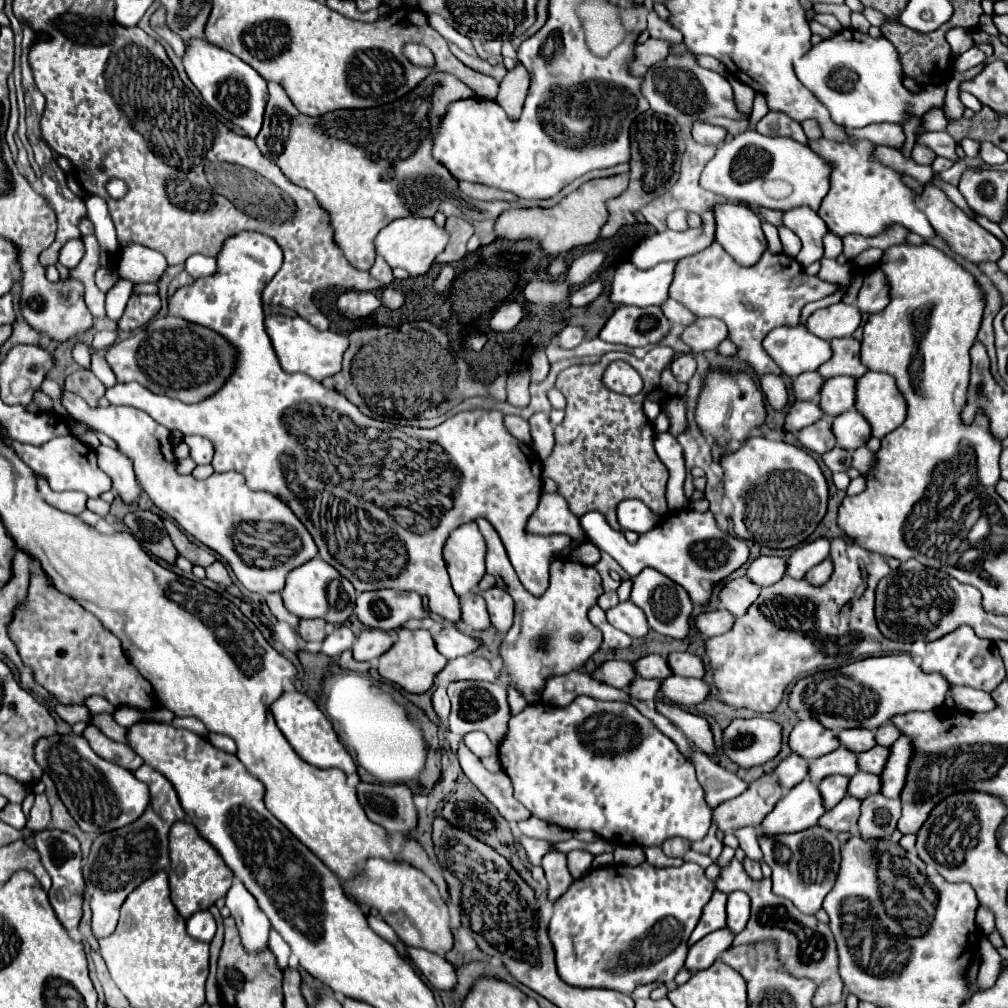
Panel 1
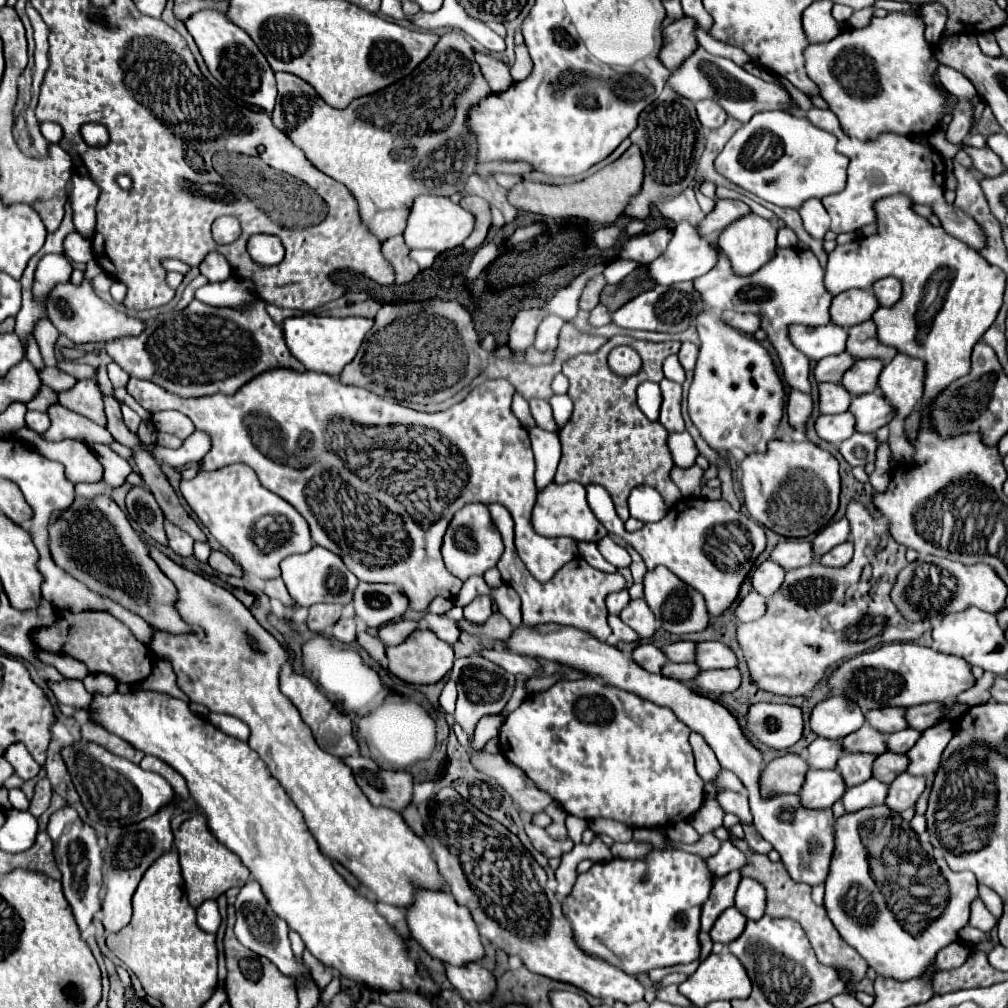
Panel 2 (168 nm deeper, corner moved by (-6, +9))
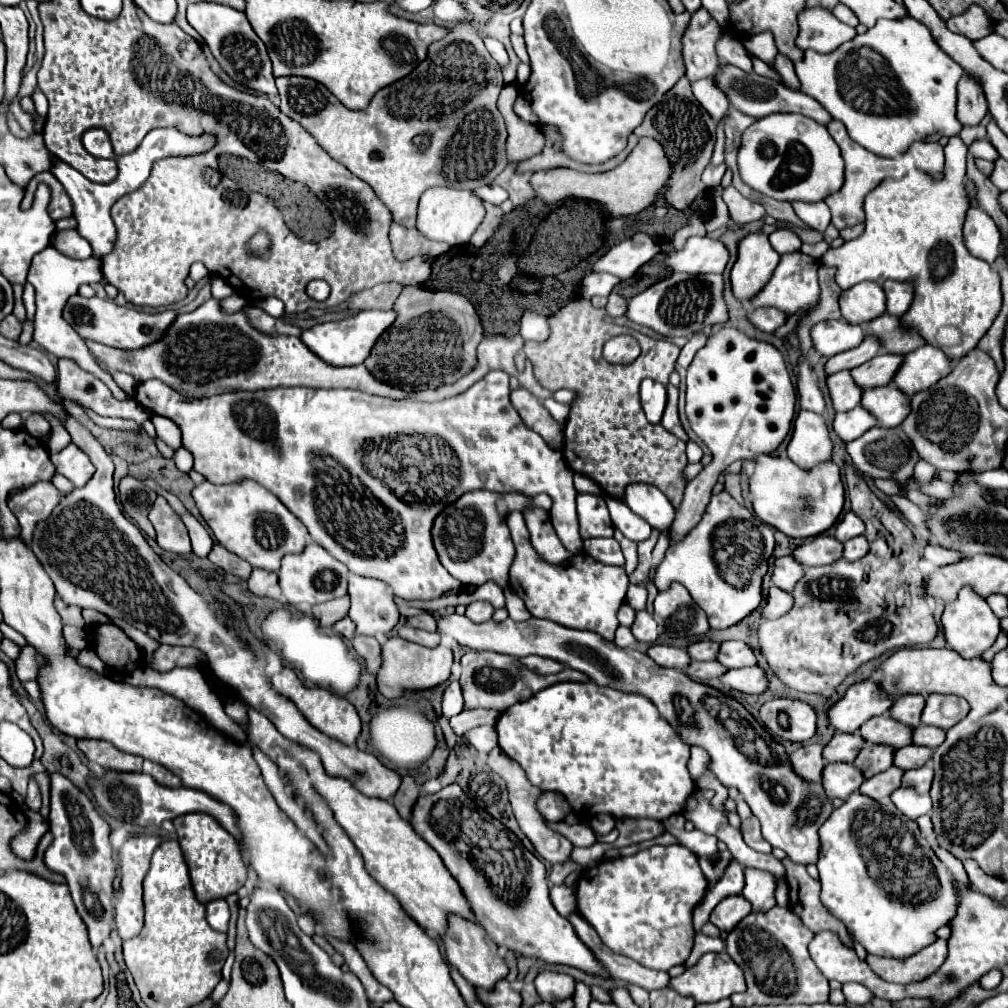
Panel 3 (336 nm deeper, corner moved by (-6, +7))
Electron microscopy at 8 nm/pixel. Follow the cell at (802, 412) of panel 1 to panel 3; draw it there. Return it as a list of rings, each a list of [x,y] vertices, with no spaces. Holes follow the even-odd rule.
[[[840,371],[828,377],[828,393],[834,405],[834,411],[850,411],[860,403],[862,389],[852,381],[850,371]]]

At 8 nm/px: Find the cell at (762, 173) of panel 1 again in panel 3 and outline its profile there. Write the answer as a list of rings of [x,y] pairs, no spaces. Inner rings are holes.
[[[768,115],[742,133],[738,149],[738,171],[746,185],[776,201],[824,201],[830,193],[842,189],[844,161],[840,147],[828,129],[804,115]]]

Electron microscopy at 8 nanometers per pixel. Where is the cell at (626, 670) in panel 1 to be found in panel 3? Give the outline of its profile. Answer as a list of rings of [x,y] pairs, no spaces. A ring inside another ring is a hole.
[[[650,645],[646,649],[646,653],[650,657],[654,657],[654,661],[658,661],[658,665],[666,665],[668,669],[678,669],[678,671],[686,671],[686,665],[690,663],[690,657],[684,649],[678,647],[666,647],[666,645]]]

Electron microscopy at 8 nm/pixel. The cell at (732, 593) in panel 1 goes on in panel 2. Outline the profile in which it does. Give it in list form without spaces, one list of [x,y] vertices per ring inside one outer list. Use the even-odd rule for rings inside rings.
[[[768,559],[760,567],[756,567],[756,571],[752,573],[752,587],[758,589],[758,593],[770,597],[784,583],[784,575],[786,575],[784,567],[780,567],[772,559]]]

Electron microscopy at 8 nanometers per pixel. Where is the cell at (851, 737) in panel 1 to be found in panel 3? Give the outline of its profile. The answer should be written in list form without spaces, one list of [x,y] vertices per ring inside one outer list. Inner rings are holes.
[[[902,695],[894,701],[890,707],[890,717],[896,721],[902,721],[904,725],[910,725],[916,729],[920,725],[920,713],[924,709],[924,697],[922,695]]]

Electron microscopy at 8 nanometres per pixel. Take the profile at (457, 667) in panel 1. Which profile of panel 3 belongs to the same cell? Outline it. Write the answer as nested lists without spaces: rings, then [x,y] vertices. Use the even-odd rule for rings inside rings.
[[[530,655],[530,657],[520,657],[518,659],[520,665],[526,665],[526,669],[534,669],[534,673],[538,675],[550,675],[550,673],[560,673],[564,669],[564,665],[560,665],[558,661],[552,661],[552,659],[544,659],[544,657],[536,657],[536,655]]]

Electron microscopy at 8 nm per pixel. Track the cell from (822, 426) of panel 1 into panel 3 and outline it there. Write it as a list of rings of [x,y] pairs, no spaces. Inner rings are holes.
[[[856,405],[852,411],[846,411],[846,413],[836,413],[832,423],[836,435],[846,443],[864,435],[874,425],[876,425],[876,419],[862,405]]]

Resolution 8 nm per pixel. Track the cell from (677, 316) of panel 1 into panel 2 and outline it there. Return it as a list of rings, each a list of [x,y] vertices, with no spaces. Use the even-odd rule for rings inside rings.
[[[714,313],[698,315],[700,353],[688,393],[688,415],[702,439],[718,453],[734,447],[744,453],[764,453],[784,415],[786,387],[770,353],[752,337],[726,325]]]

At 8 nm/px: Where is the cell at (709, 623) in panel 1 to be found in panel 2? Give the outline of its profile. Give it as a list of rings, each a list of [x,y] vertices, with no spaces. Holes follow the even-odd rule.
[[[750,591],[742,603],[736,607],[736,617],[738,621],[756,621],[766,613],[766,597],[760,595],[758,591]]]

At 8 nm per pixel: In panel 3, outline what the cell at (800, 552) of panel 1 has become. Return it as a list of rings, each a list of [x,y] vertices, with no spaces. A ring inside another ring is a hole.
[[[852,511],[846,513],[844,519],[834,527],[834,537],[838,541],[842,541],[842,543],[848,541],[848,539],[852,539],[852,537],[858,537],[862,533],[864,533],[864,523]]]

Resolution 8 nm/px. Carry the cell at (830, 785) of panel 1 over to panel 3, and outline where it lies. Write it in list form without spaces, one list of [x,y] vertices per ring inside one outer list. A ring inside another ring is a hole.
[[[866,743],[858,757],[854,759],[854,767],[858,771],[864,773],[864,777],[874,777],[876,773],[886,771],[892,765],[892,755],[894,749],[888,745],[874,745],[874,743]]]

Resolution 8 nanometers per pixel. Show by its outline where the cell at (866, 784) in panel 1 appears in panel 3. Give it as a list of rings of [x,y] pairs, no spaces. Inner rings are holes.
[[[908,745],[902,747],[894,753],[894,765],[898,765],[898,769],[908,771],[908,769],[916,769],[928,763],[932,755],[932,749],[928,747],[918,747],[918,745]]]

